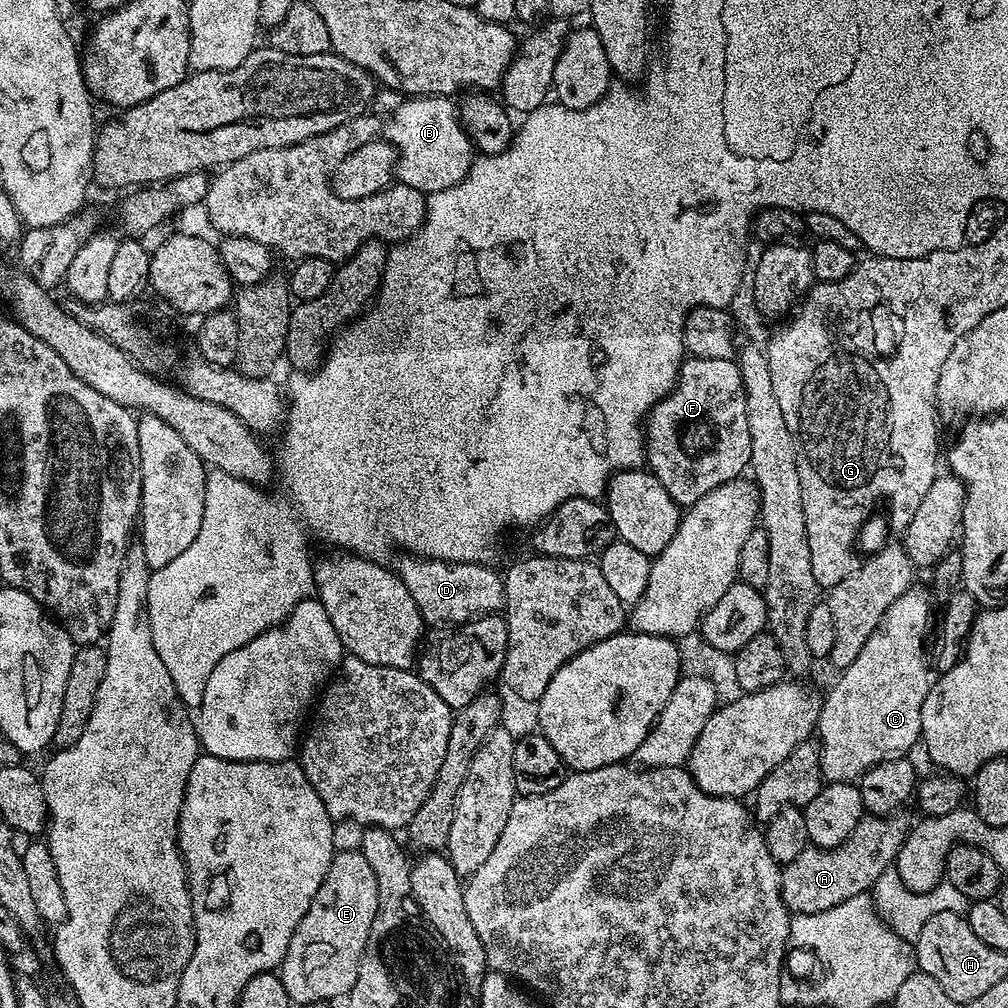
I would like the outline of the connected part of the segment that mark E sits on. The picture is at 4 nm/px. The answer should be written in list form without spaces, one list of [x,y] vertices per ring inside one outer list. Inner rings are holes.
[[[362,852],[335,853],[326,870],[326,878],[322,878],[322,886],[318,886],[318,894],[314,894],[314,902],[310,902],[306,918],[298,922],[298,930],[294,930],[290,946],[286,950],[286,958],[278,969],[282,986],[286,986],[286,994],[293,1005],[320,1004],[323,1000],[336,1000],[339,996],[340,999],[347,997],[358,978],[366,942],[370,938],[374,918],[378,912],[378,881]]]

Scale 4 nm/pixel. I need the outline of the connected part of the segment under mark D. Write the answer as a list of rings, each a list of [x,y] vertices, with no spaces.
[[[412,554],[401,555],[401,560],[394,565],[394,571],[400,581],[410,590],[410,598],[414,598],[414,606],[422,614],[425,625],[448,624],[459,626],[467,624],[470,620],[477,620],[480,616],[490,616],[499,613],[504,607],[504,577],[498,571],[488,568],[487,563],[478,564],[453,564],[446,560],[429,560],[417,558]]]

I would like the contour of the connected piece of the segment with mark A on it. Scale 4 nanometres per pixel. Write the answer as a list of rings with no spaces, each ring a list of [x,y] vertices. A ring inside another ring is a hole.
[[[865,814],[858,826],[837,848],[817,848],[809,846],[794,858],[794,862],[783,865],[780,869],[780,893],[784,899],[784,905],[792,914],[814,914],[822,910],[830,910],[830,906],[838,906],[846,902],[846,898],[865,895],[878,882],[882,873],[895,865],[898,850],[904,844],[904,837],[910,831],[910,820],[900,816],[904,814],[893,814],[890,816],[874,816]]]

